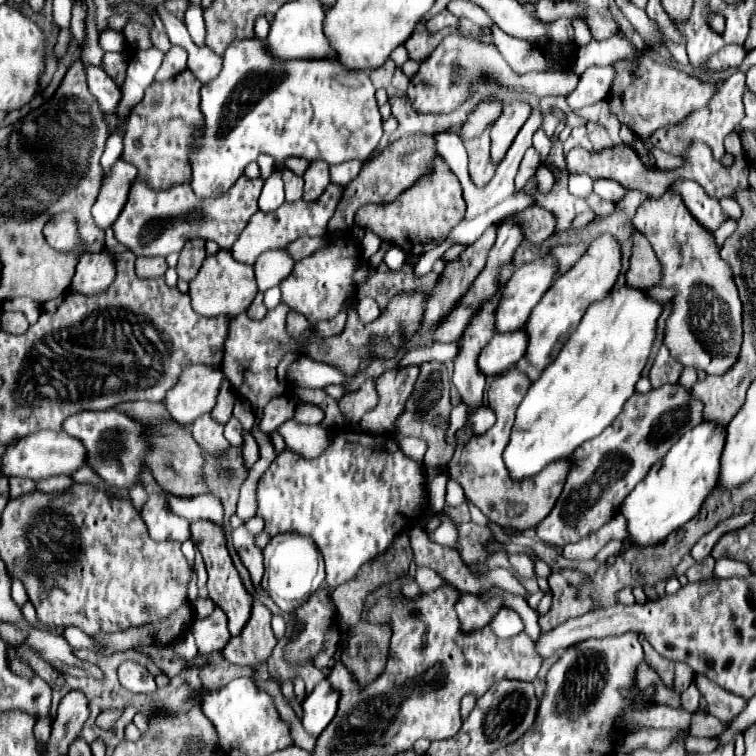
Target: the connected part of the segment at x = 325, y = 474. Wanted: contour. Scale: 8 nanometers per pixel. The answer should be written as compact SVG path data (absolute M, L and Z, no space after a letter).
M338 432L338 434L334 434L332 444L326 448L326 452L322 452L322 456L318 456L318 458L314 458L314 460L306 460L304 456L298 456L296 452L290 452L290 450L286 448L284 452L280 452L280 454L274 458L274 462L270 464L270 468L260 476L260 480L258 480L258 484L256 484L256 498L258 498L256 514L264 518L264 532L266 532L268 536L276 536L276 534L282 534L282 532L298 532L298 534L310 536L310 538L316 542L316 546L320 548L322 556L324 556L324 562L326 562L326 586L328 586L328 588L336 588L336 586L340 586L340 584L356 578L356 574L358 574L358 570L360 570L360 566L362 566L364 562L372 560L374 556L384 554L384 552L392 546L394 538L410 524L410 520L414 522L414 520L418 518L416 502L424 502L422 506L426 506L426 502L428 502L424 464L420 464L420 462L412 460L410 456L406 456L406 454L400 450L400 446L396 444L396 440L394 440L392 436L386 438L388 446L378 446L378 444L374 444L376 438L380 438L380 436L358 434L358 432Z

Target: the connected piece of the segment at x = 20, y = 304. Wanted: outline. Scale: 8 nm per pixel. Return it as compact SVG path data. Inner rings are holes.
M14 298L12 302L8 300L8 302L4 302L2 310L20 310L20 312L26 314L26 318L28 318L30 324L34 324L38 320L38 316L40 316L38 304L32 298Z

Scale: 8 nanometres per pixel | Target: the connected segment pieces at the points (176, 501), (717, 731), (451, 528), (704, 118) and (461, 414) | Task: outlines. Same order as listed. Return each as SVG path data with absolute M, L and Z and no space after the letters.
M162 492L164 498L168 500L170 508L186 518L186 520L198 520L198 518L208 518L214 520L216 524L222 524L222 504L216 496L212 494L198 494L198 496L190 496L190 498L182 498L182 496L174 496L170 492Z
M694 710L692 712L692 724L690 724L690 732L694 736L702 736L702 738L718 738L724 732L724 724L702 710Z
M444 510L436 512L436 514L440 518L440 526L434 532L430 532L428 536L438 544L446 544L446 546L456 550L458 548L458 526L456 526L456 522Z
M734 72L726 82L724 86L718 90L718 94L710 100L710 104L702 110L696 110L692 114L688 114L684 120L680 120L678 124L672 124L672 126L666 126L666 128L658 128L658 132L652 132L648 138L640 138L638 140L644 144L646 152L650 152L652 148L660 148L672 156L684 156L688 146L696 140L704 142L710 146L710 150L714 152L714 158L718 162L722 162L728 152L724 150L722 146L722 140L730 134L730 132L736 132L738 130L738 124L742 122L744 118L744 102L742 102L742 96L746 92L746 74L744 72Z
M460 402L456 406L454 406L450 413L450 428L448 428L447 432L447 442L448 444L452 444L456 446L455 433L457 430L462 428L466 424L467 421L467 408L463 402Z

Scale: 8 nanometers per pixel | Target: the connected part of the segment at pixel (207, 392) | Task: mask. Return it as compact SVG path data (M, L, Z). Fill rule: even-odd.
M202 364L186 366L164 398L164 406L172 420L182 426L194 424L194 420L210 412L216 404L216 394L222 384L222 370L214 370Z

